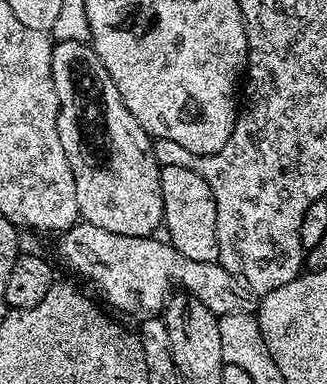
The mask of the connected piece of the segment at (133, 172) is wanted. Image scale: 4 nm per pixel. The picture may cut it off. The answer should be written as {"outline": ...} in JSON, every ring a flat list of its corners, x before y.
{"outline":[[60,41,51,47,51,83,55,89,55,101,59,103,55,126,59,130,59,144,71,169,79,218,105,232,134,238,152,237,163,221,163,198,159,195,160,167,150,153,146,154,139,147,137,139,127,135,125,127,111,126,107,130,111,118,103,111,95,78,83,63,83,48,85,50,83,42]]}

